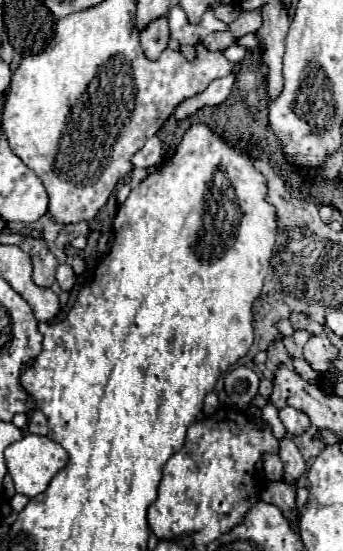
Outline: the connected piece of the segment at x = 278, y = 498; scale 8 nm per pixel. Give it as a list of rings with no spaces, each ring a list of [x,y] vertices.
[[[268,483],[266,489],[260,495],[262,501],[278,505],[284,515],[288,515],[292,519],[292,527],[298,527],[298,519],[296,519],[296,485],[294,483]]]

